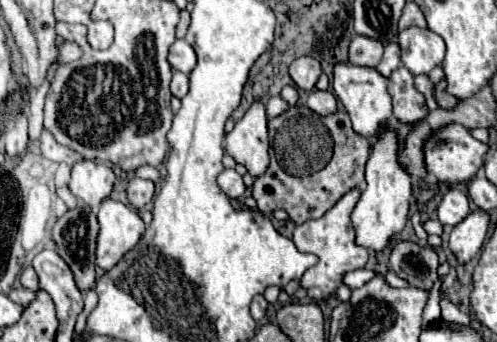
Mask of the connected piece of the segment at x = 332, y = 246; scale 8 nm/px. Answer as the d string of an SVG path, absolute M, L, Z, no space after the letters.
M354 188L348 194L344 194L334 204L334 208L330 208L322 218L318 218L316 222L308 220L304 224L298 224L296 230L294 230L292 240L294 240L296 248L300 252L312 252L312 254L318 256L318 264L308 268L306 274L300 278L300 286L306 288L306 292L308 292L308 296L312 300L328 300L328 298L332 298L336 288L342 286L342 278L346 276L346 272L364 268L366 262L368 262L368 250L354 242L356 234L354 234L352 222L350 222L350 214L352 214L358 198L360 198L360 190Z

